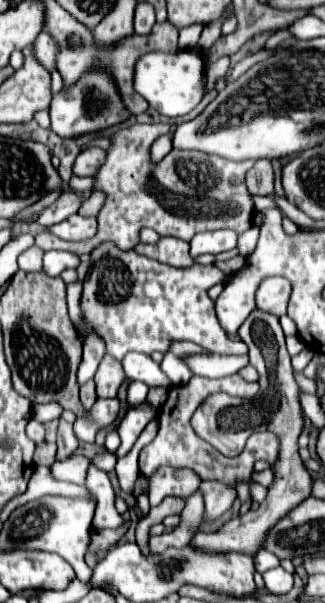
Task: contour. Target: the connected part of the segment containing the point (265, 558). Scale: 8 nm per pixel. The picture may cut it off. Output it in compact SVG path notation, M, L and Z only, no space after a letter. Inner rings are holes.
M262 549L260 553L254 555L254 565L256 565L256 571L258 573L264 573L264 571L268 571L272 567L278 567L280 565L280 559L276 555L272 555L270 551Z

